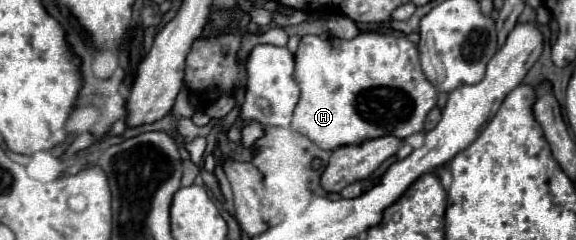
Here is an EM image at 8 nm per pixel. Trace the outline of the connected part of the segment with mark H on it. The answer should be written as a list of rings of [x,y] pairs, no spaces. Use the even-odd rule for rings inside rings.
[[[359,33],[345,41],[339,37],[319,39],[317,35],[305,35],[295,53],[295,81],[301,87],[301,99],[295,107],[291,129],[329,151],[343,145],[361,145],[363,141],[387,135],[405,141],[423,131],[429,109],[437,105],[437,89],[425,77],[419,63],[419,51],[407,37]]]

